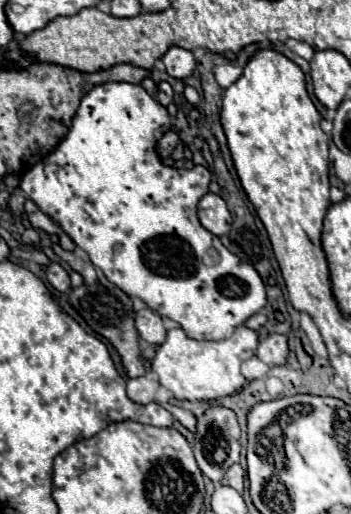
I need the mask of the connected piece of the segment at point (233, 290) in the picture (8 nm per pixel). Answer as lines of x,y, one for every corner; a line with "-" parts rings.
95,85
81,99
63,143
23,175
21,189
47,211
47,215
59,221
75,245
89,255
91,263
129,297
139,297
161,317
177,321
191,339
227,339
235,327
243,325
245,319
267,303
265,285
253,265
233,255
219,237
209,233
197,219
197,203
209,191
209,169
201,165
193,169
171,169
161,163
153,139
161,137
169,129
167,125
167,109
159,107
141,85

